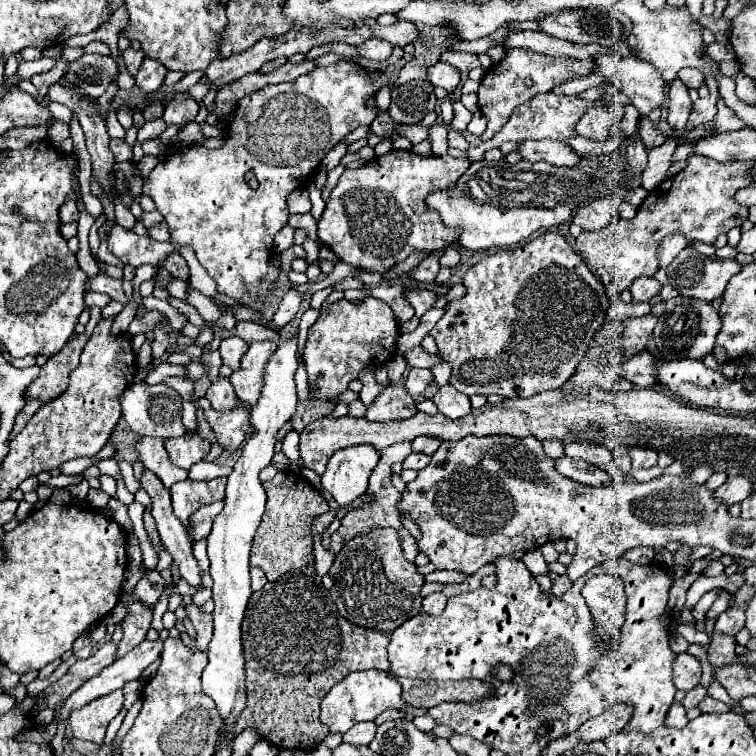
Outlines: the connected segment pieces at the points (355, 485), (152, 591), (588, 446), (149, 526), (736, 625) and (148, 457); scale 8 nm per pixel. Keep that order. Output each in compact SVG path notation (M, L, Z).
M369 444L337 450L327 462L327 470L321 476L323 488L333 496L339 506L347 506L361 494L365 494L369 476L379 464L377 448Z
M147 570L145 576L139 580L139 584L135 586L135 592L147 604L157 604L159 596L163 594L163 588L165 588L165 580L161 578L161 574L157 570Z
M579 440L565 444L565 456L583 458L583 460L595 464L595 466L605 466L609 460L613 460L609 448L597 446L597 444L591 444L591 442L579 442Z
M145 511L143 514L143 521L144 521L145 528L149 534L149 537L151 538L153 547L155 548L155 550L157 552L159 552L161 540L160 540L159 534L157 532L157 528L155 526L155 521L154 521L152 515L149 512Z
M745 606L723 612L717 618L717 624L713 628L713 634L729 634L729 636L735 636L745 626L745 614L743 612L745 612Z
M139 438L135 446L139 450L143 466L153 474L157 474L165 488L171 488L175 482L185 480L189 476L189 470L179 468L169 460L161 438Z

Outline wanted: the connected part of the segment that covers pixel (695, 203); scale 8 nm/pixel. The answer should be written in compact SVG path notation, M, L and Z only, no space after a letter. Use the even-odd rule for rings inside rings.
M699 154L687 158L687 168L677 178L667 178L637 208L635 218L617 218L613 226L597 232L581 232L579 256L589 270L605 284L611 300L619 298L635 278L653 276L657 270L657 246L669 234L685 234L689 240L713 244L719 234L741 226L747 220L747 206L733 200L735 192L753 184L753 160L717 162Z

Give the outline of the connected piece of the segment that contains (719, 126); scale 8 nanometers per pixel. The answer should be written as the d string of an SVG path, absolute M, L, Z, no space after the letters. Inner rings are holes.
M723 100L717 102L717 108L719 108L719 112L717 112L717 116L713 118L713 122L711 122L711 130L713 130L713 134L741 130L741 128L745 126L745 122L743 122L741 118L737 118L737 116L733 114L733 110L729 110L729 108L725 106Z

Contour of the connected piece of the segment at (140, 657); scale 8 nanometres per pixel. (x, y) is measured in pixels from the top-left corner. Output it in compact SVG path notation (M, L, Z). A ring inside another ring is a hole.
M145 640L131 652L127 652L123 658L117 658L111 666L107 666L101 674L87 680L79 690L75 690L63 704L61 718L67 718L71 710L77 706L85 706L91 700L105 696L117 688L123 688L125 682L139 680L141 672L153 664L163 652L163 640Z

